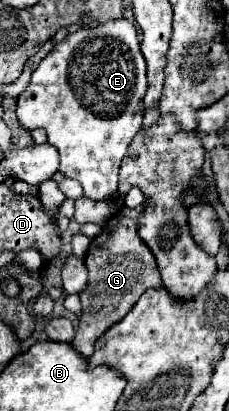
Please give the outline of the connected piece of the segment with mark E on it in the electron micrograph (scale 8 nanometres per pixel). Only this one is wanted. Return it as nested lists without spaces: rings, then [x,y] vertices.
[[[119,20],[119,22],[107,22],[107,26],[97,26],[97,28],[89,28],[89,30],[77,30],[73,34],[69,34],[65,40],[61,40],[59,44],[53,46],[53,50],[41,60],[41,64],[35,68],[35,72],[31,74],[31,82],[27,86],[27,90],[17,98],[17,118],[21,122],[21,126],[25,130],[33,130],[33,128],[43,128],[49,136],[49,144],[53,144],[59,150],[59,158],[61,158],[61,166],[59,170],[67,176],[67,178],[75,178],[81,182],[85,196],[91,200],[107,200],[113,194],[117,194],[117,170],[121,164],[121,158],[127,152],[127,146],[131,144],[133,136],[139,132],[141,128],[141,120],[143,120],[143,94],[147,90],[147,78],[145,78],[145,62],[143,62],[143,54],[139,54],[139,38],[137,38],[137,30],[129,20]]]

